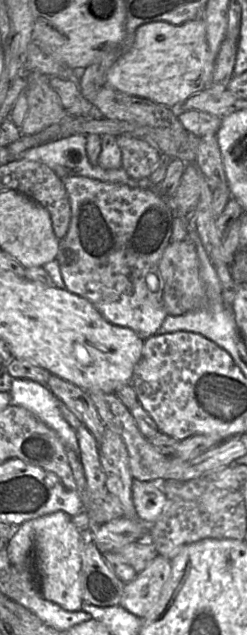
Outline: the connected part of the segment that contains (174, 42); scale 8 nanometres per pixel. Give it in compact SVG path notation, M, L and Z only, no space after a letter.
M204 19L181 25L155 21L136 30L131 49L108 70L105 86L169 108L179 107L189 97L212 85L215 59L208 46Z

